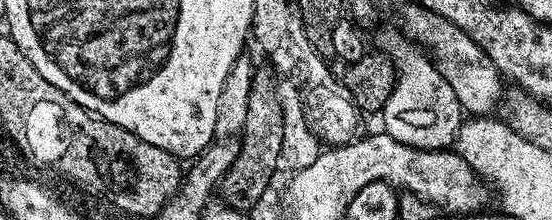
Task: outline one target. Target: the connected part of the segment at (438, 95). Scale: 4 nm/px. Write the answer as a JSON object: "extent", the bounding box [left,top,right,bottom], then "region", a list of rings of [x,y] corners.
{"extent":[382,52,465,150],"region":[[[407,52],[397,60],[395,89],[389,94],[389,102],[382,110],[382,127],[402,144],[420,150],[447,150],[454,145],[465,113],[457,102],[453,86],[441,78],[430,56],[419,52]]]}

